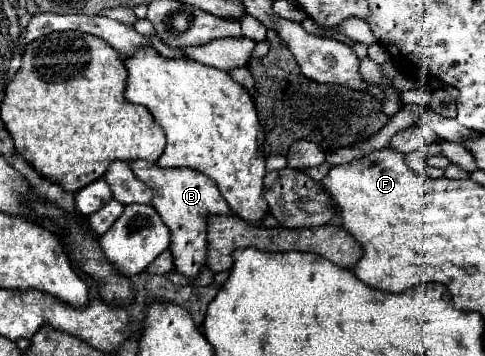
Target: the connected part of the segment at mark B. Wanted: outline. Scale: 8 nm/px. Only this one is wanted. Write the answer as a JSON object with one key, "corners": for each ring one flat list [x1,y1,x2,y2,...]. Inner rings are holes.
{"corners":[[136,159,130,163,134,175,140,181,146,181,146,185,154,191,152,205,160,213,162,221,170,229,170,251,174,255,174,267,178,273,196,277,200,267,206,263,206,219,208,215,226,215,230,213,230,207,226,199,222,199,222,193,218,191,218,185,200,171,192,171,190,167,158,167,156,163]]}

